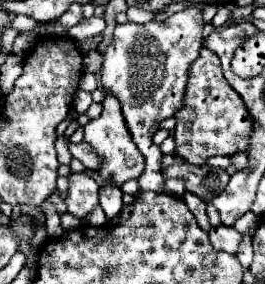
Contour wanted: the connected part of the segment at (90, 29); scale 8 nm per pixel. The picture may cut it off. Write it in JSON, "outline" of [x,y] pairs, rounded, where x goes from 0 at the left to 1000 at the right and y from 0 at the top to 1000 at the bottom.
{"outline":[[[343,60],[343,67],[313,67],[298,88],[268,95],[268,102],[260,102],[260,123],[268,123],[283,144],[321,144],[321,137],[336,137],[336,130],[351,130],[351,123],[389,116],[389,102],[396,102],[389,60]]]}

